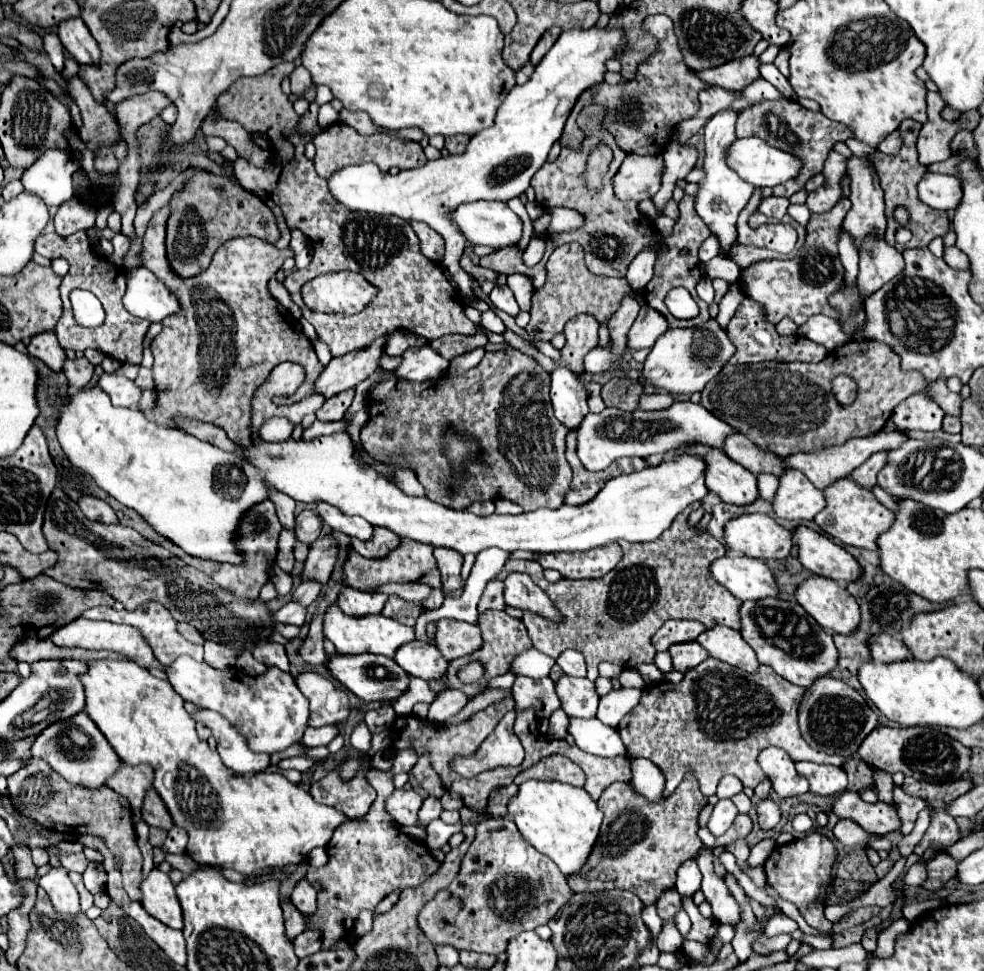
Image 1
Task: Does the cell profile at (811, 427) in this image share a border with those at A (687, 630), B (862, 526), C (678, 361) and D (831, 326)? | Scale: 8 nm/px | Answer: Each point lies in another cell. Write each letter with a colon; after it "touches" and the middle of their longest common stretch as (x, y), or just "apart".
A: apart
B: apart
C: touches (715, 376)
D: touches (840, 347)

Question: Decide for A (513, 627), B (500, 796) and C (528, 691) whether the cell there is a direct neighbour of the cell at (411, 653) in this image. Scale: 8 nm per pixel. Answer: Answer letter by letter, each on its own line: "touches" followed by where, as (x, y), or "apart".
A: touches (446, 671)
B: apart
C: apart

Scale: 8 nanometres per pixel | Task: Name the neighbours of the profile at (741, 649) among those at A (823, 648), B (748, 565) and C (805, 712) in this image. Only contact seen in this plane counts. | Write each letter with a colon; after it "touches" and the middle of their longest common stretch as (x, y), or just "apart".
A: touches (751, 648)
B: apart
C: apart

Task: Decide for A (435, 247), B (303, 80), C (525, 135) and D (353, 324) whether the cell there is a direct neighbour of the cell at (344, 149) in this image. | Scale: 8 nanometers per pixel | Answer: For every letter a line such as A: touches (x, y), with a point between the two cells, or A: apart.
A: apart
B: apart
C: touches (359, 164)
D: touches (316, 172)

